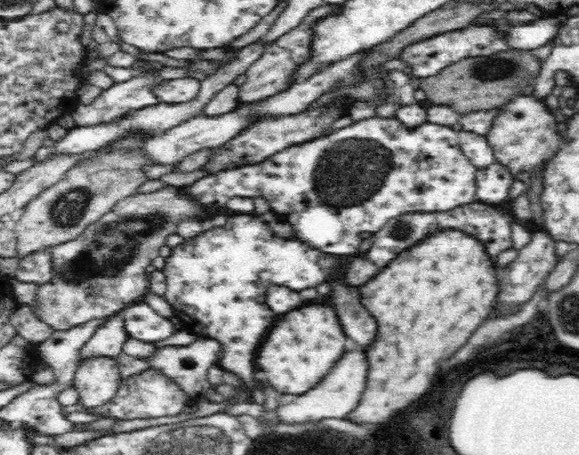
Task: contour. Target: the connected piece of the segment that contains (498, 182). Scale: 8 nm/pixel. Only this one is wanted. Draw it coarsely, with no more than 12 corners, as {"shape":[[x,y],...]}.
{"shape":[[501,164],[476,173],[476,200],[499,204],[511,176]]}

